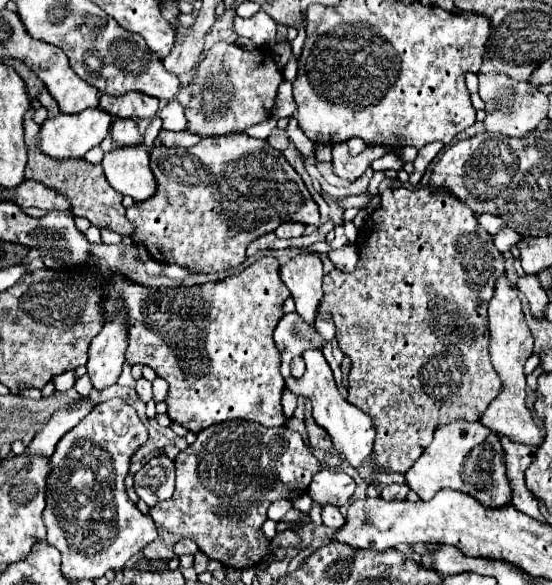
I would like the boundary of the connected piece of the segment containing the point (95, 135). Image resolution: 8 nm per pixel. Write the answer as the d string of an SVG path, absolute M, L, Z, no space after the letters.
M87 109L79 115L55 115L45 119L45 123L41 125L39 131L39 151L55 161L63 161L63 159L81 159L89 149L93 149L95 145L99 145L111 127L113 117L101 109Z

